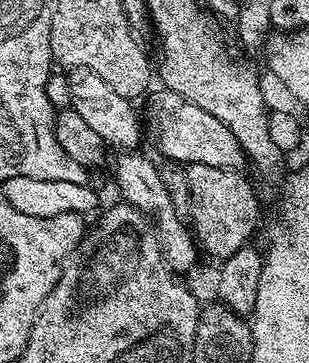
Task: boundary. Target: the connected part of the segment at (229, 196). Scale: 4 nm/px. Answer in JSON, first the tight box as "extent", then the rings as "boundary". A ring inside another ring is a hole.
{"extent":[186,165,259,259],"boundary":[[[188,165],[186,171],[191,196],[189,221],[198,248],[206,256],[208,253],[211,257],[224,259],[247,247],[259,225],[259,201],[250,183],[239,174],[240,170],[227,169],[224,165]]]}

